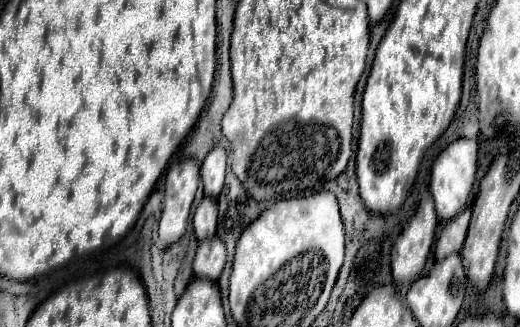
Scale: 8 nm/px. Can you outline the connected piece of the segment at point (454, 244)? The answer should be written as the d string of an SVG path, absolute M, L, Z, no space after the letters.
M467 206L455 220L451 220L439 234L439 240L435 244L435 258L443 260L449 254L457 254L463 248L463 242L467 238L467 228L469 228L469 218L471 218L471 208Z

